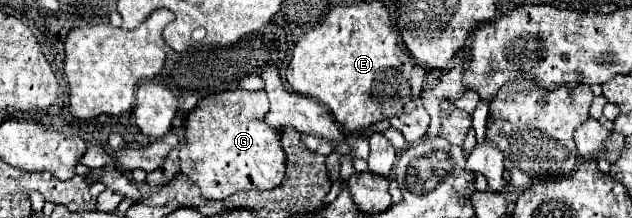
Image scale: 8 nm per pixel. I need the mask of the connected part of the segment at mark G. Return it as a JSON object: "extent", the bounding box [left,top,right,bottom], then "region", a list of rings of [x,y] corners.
{"extent":[180,91,286,199],"region":[[[224,91],[202,99],[186,117],[186,147],[180,151],[180,169],[200,187],[206,199],[226,199],[236,191],[274,189],[286,171],[286,153],[280,145],[280,131],[264,123],[268,97],[264,91]]]}

